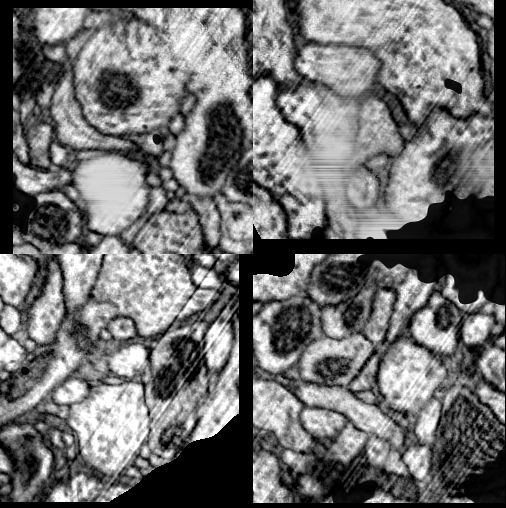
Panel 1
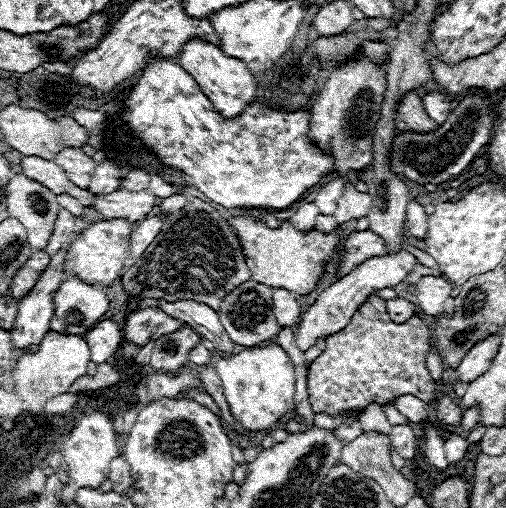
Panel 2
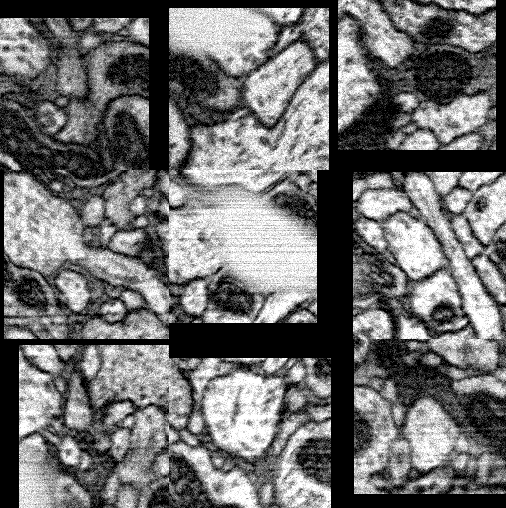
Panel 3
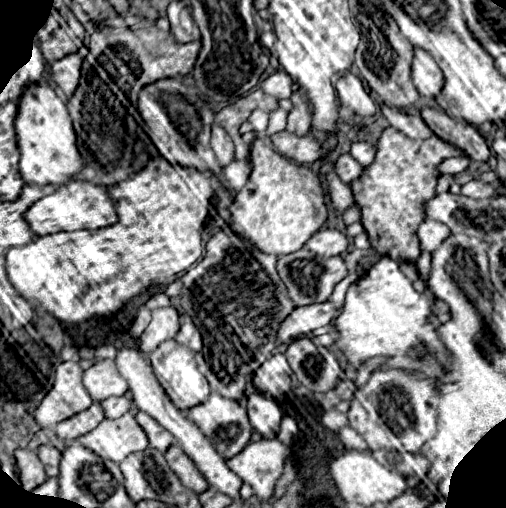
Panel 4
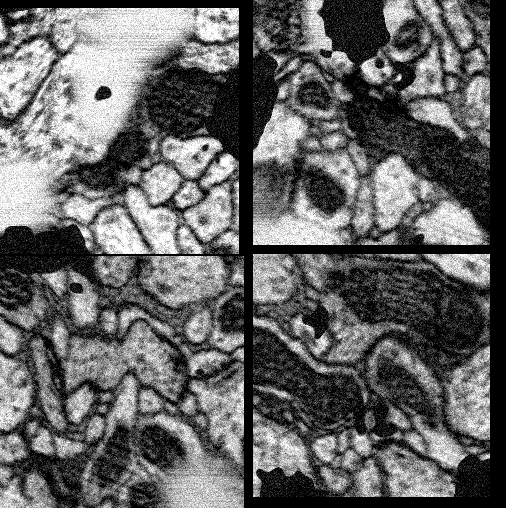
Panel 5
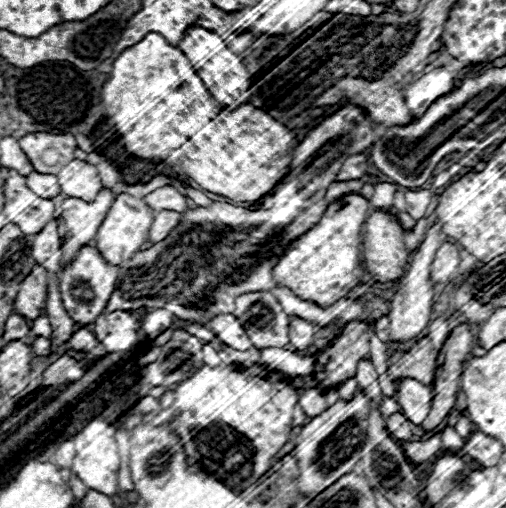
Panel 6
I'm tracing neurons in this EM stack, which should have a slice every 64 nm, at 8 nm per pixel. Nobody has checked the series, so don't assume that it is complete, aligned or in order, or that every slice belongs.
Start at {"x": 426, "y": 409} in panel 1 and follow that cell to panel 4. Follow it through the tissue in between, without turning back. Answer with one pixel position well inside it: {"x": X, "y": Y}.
{"x": 188, "y": 336}

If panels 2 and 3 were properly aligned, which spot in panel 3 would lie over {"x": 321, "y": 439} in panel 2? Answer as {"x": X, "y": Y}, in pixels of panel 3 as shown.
{"x": 178, "y": 457}

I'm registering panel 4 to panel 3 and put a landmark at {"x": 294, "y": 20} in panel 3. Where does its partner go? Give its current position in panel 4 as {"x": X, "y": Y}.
{"x": 11, "y": 200}

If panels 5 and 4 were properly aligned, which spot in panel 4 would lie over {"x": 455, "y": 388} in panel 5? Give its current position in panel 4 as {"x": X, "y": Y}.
{"x": 168, "y": 178}

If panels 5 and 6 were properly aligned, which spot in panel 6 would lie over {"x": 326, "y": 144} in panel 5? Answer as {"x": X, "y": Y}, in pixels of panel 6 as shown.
{"x": 162, "y": 408}

